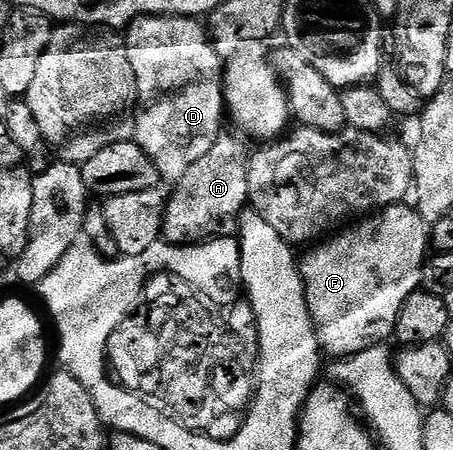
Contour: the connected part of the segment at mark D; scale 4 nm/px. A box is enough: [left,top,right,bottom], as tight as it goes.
[123,16,226,184]

